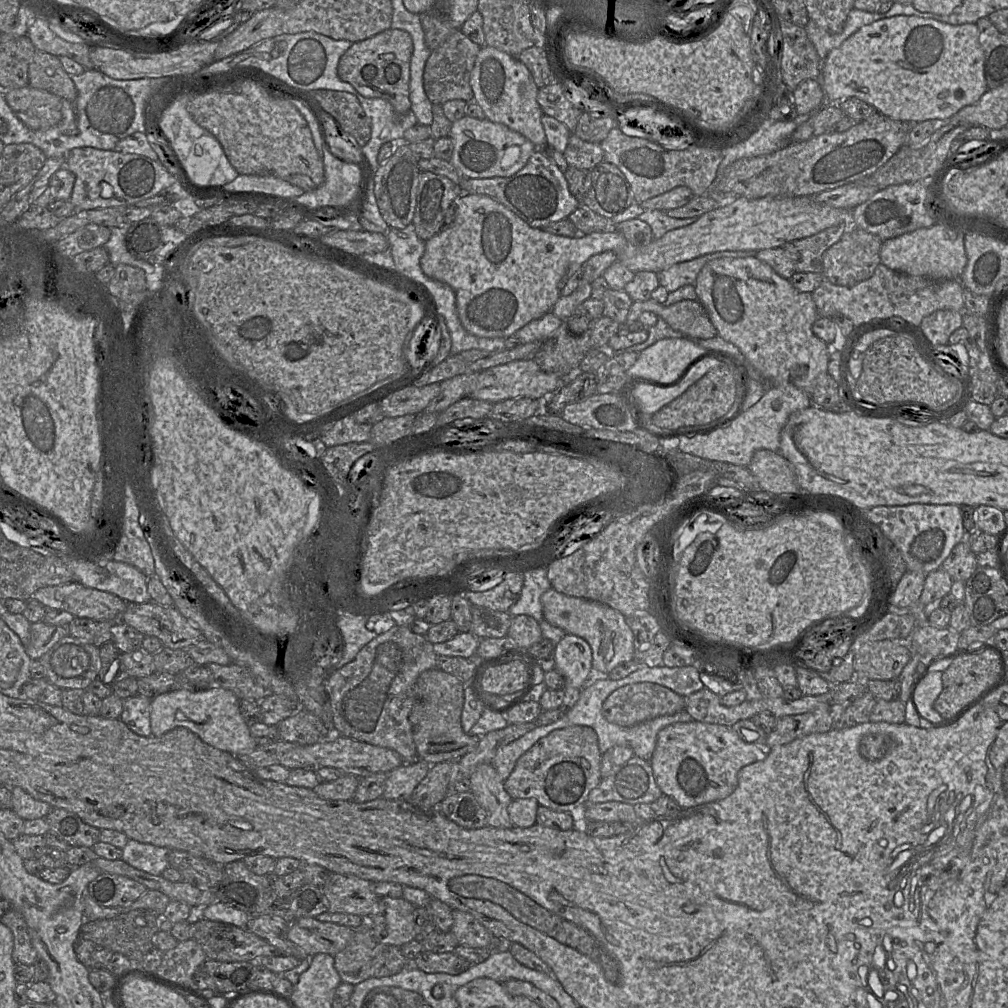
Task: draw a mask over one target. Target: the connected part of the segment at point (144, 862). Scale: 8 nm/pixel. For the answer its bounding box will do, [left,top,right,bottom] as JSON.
[121,840,170,875]

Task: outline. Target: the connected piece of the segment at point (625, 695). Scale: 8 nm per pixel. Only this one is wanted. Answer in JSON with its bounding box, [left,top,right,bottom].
[602,682,684,727]

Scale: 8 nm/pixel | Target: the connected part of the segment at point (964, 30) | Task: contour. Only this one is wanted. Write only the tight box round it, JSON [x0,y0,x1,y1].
[814,15,988,125]

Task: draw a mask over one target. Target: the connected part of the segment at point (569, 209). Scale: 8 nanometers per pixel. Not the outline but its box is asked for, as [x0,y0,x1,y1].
[459,149,580,228]

